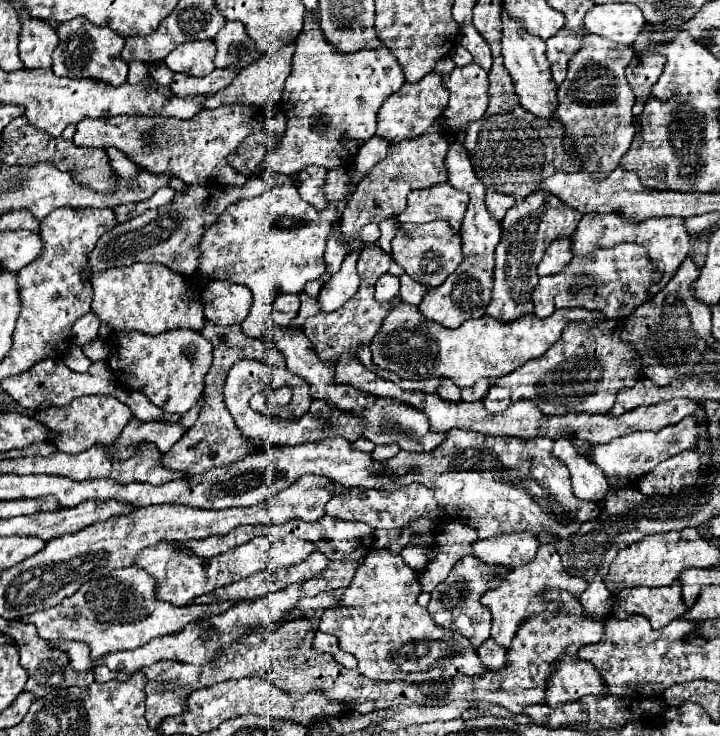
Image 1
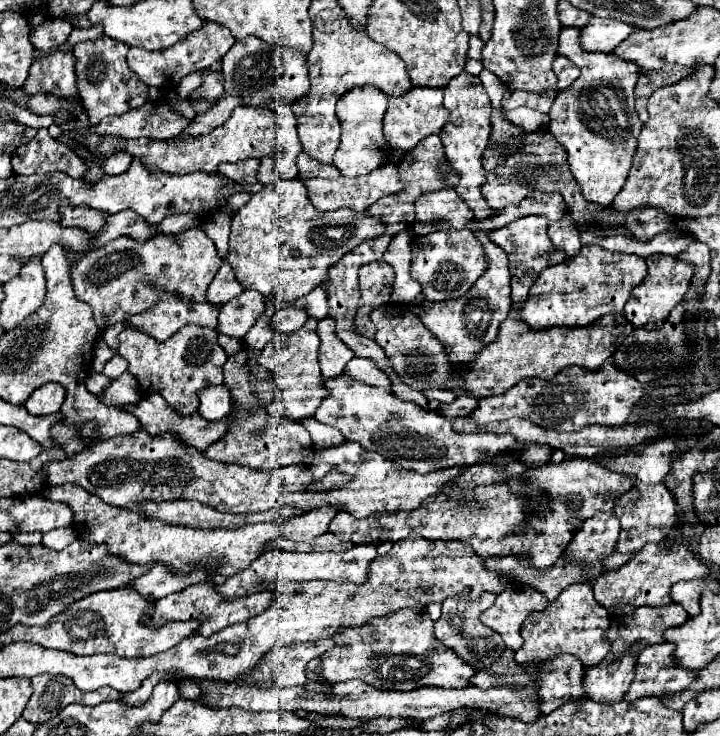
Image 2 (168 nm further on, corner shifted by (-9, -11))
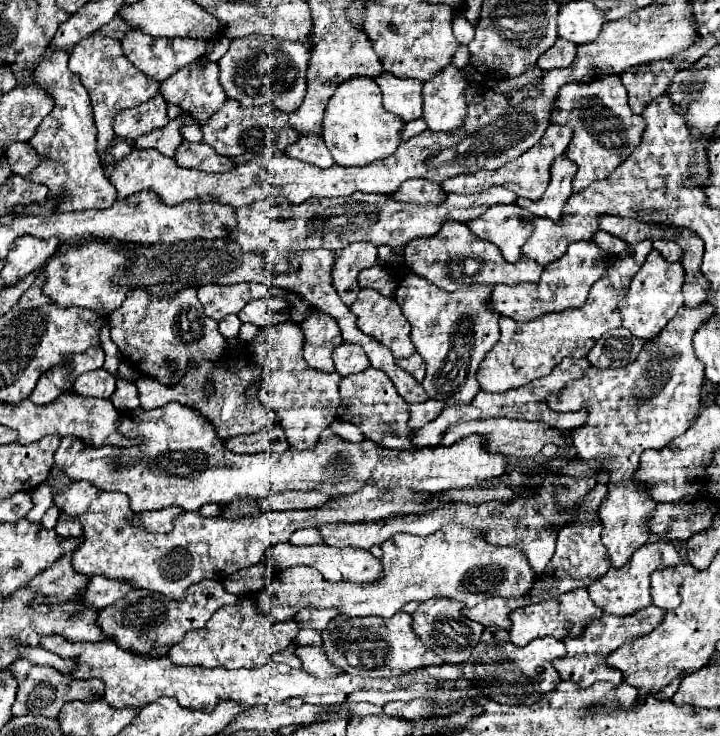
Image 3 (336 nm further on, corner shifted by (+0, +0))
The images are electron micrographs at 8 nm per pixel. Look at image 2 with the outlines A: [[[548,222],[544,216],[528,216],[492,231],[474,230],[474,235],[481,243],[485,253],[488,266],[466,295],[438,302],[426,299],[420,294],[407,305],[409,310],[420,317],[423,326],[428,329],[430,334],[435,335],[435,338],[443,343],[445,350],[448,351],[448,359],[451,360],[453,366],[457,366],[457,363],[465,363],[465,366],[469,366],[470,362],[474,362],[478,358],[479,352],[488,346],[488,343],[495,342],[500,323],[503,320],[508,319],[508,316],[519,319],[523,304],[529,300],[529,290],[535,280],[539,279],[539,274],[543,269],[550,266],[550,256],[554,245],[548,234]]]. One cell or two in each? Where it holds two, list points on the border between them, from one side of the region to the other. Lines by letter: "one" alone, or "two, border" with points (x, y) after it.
A: two, border (491, 231), (488, 237), (504, 252), (507, 258), (511, 290), (510, 315)

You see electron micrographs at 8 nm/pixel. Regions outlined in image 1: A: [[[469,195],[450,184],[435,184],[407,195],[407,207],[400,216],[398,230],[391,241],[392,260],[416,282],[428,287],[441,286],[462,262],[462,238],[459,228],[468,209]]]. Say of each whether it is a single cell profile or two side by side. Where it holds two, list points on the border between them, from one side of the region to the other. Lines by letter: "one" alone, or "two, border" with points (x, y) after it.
A: two, border (399, 222), (427, 222), (431, 219), (443, 218), (457, 230)

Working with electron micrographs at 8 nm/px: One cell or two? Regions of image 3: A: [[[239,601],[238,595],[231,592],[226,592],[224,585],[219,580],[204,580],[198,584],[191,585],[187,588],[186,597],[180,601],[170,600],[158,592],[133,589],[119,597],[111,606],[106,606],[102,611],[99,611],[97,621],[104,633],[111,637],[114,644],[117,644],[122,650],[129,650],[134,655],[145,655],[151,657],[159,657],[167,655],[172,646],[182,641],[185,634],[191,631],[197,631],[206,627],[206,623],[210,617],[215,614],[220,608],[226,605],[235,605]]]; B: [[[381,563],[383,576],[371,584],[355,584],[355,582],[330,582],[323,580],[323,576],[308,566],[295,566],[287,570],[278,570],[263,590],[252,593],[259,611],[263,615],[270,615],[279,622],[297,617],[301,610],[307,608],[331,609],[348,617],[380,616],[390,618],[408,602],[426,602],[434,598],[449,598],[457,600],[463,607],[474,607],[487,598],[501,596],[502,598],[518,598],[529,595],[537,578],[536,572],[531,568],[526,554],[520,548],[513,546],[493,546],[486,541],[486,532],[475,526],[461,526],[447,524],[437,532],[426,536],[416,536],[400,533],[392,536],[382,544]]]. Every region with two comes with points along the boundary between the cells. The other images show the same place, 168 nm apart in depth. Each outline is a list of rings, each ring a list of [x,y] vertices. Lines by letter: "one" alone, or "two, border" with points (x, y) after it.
A: one
B: one

